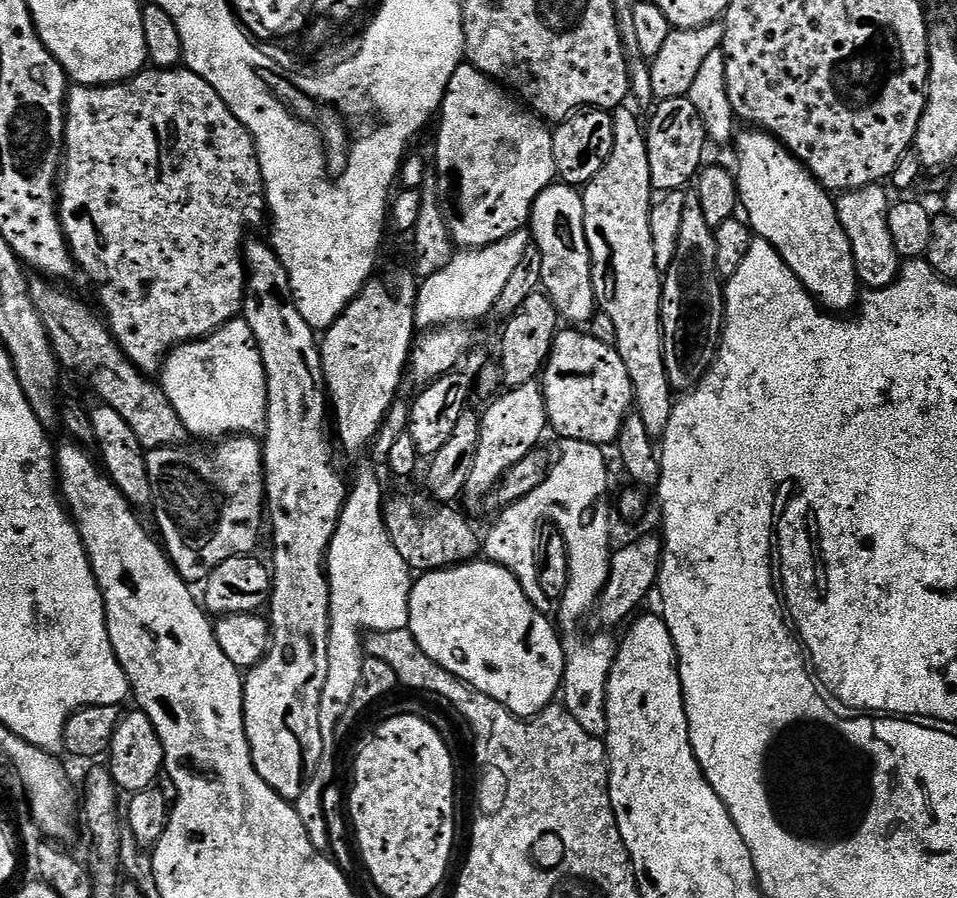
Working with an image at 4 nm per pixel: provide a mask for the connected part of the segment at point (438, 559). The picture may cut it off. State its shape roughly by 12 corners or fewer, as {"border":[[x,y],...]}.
{"border":[[402,494],[384,528],[418,574],[475,561],[482,550],[452,506],[424,518]]}

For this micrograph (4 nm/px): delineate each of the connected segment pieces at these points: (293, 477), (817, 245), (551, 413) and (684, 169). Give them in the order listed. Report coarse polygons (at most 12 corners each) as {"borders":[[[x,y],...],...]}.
{"borders":[[[271,243],[242,318],[268,388],[270,643],[244,676],[257,774],[324,757],[326,557],[350,488],[317,333]],[[769,132],[735,137],[746,223],[820,307],[862,285],[836,201]],[[557,331],[542,373],[560,440],[615,445],[634,397],[615,347]],[[690,99],[662,100],[646,124],[652,187],[687,189],[709,139]]]}

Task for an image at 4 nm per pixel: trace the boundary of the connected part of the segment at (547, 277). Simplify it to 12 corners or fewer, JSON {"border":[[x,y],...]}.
{"border":[[554,182],[530,217],[540,282],[569,325],[598,312],[584,198]]}

